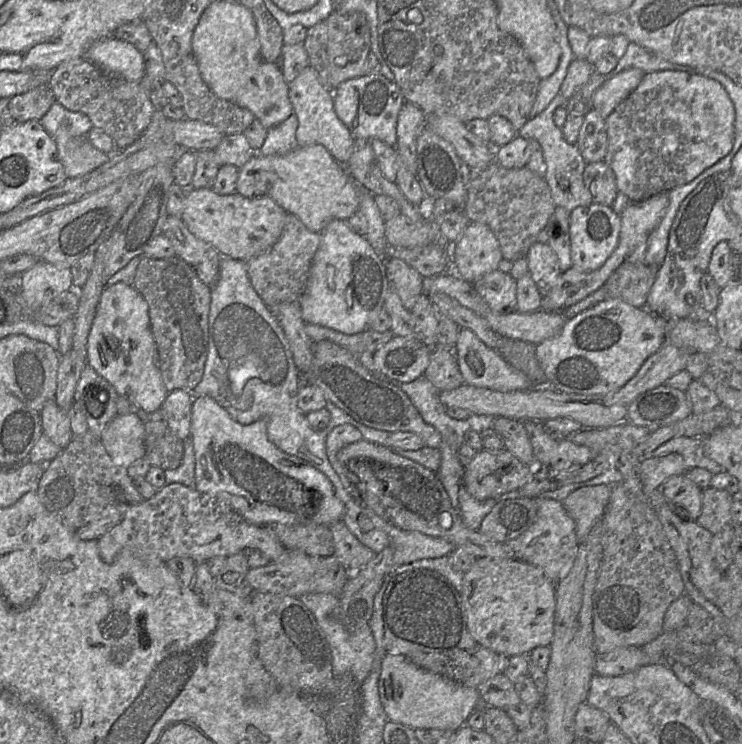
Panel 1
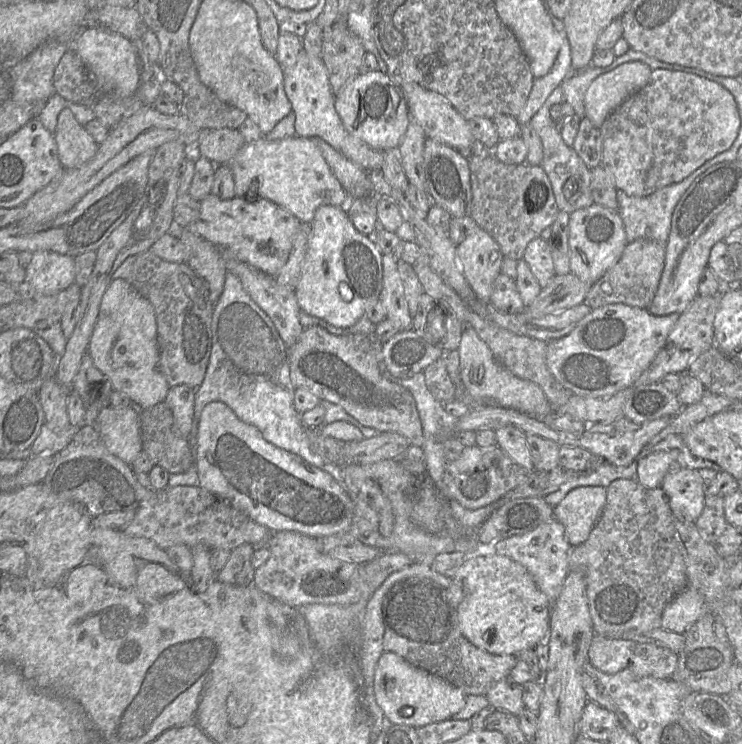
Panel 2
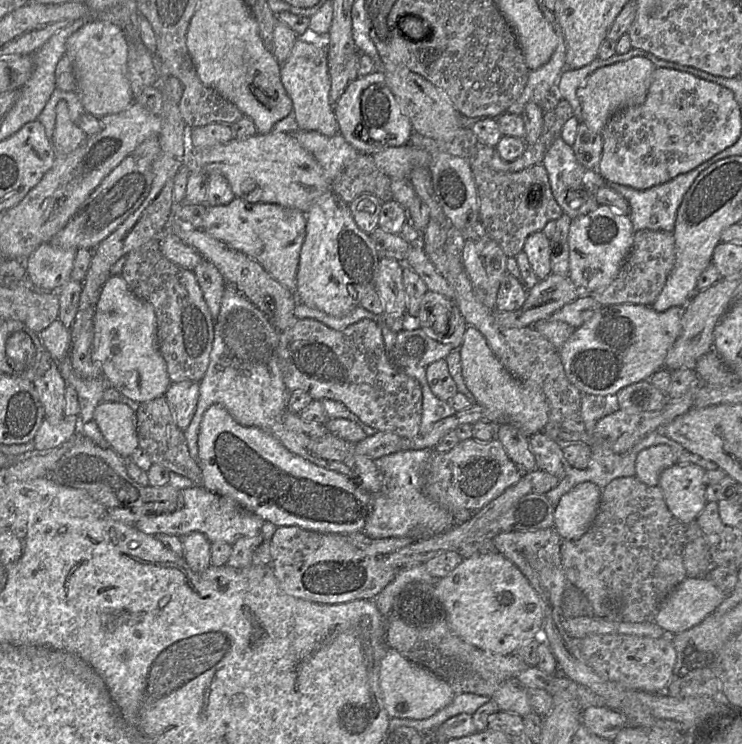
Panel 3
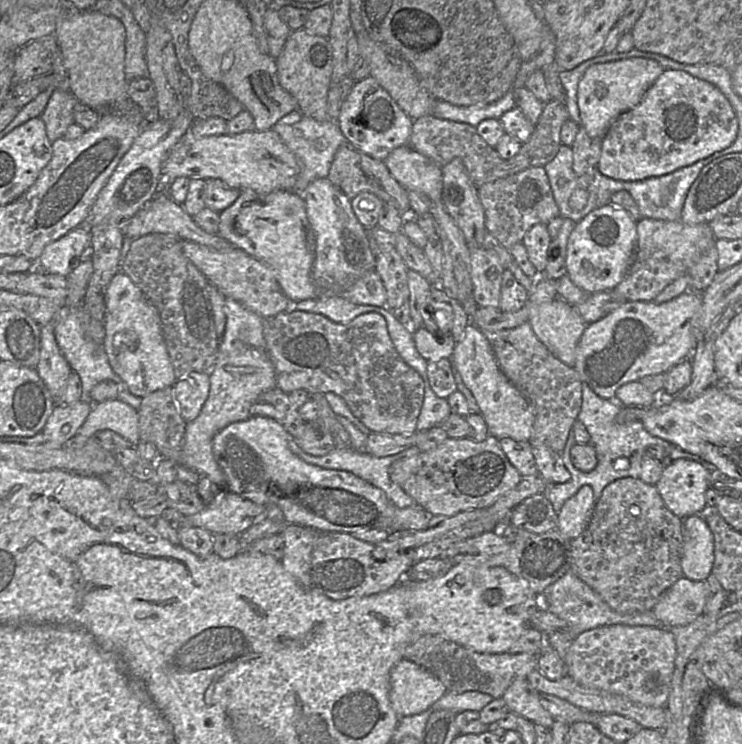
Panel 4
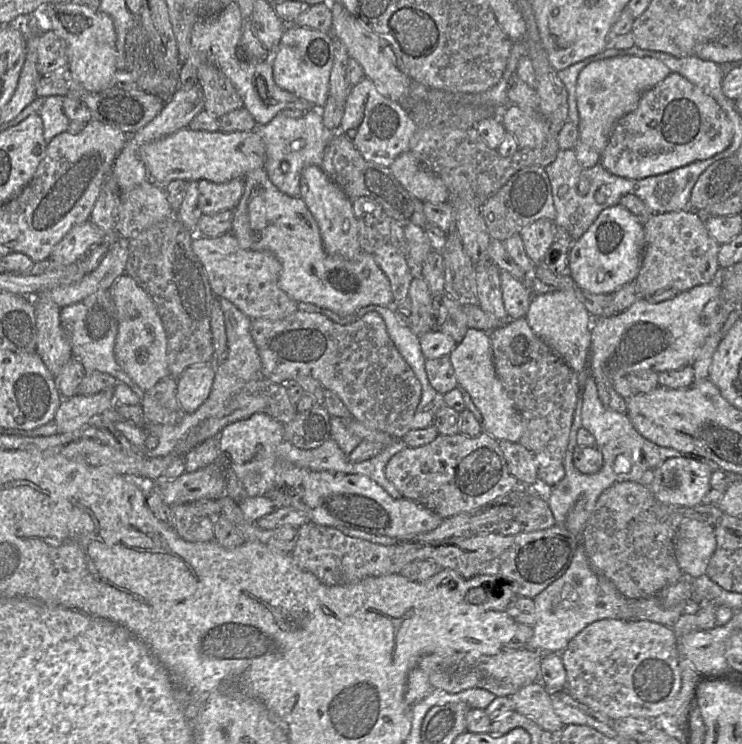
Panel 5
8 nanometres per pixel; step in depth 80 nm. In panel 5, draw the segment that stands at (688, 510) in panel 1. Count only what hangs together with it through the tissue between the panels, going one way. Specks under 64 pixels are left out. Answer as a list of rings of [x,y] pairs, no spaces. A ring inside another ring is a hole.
[[[673,457],[654,469],[654,479],[649,487],[657,501],[675,506],[692,507],[702,503],[703,497],[711,489],[710,467],[695,459]]]

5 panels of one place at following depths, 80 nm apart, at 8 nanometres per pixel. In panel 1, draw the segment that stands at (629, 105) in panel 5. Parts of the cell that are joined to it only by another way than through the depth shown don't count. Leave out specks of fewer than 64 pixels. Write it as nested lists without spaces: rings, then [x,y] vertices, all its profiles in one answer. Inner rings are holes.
[[[639,68],[625,69],[605,82],[594,94],[592,108],[604,119],[633,91],[646,73]]]

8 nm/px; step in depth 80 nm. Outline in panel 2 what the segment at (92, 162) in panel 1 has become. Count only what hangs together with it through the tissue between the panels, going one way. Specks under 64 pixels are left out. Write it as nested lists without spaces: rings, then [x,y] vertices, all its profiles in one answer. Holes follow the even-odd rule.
[[[68,108],[60,112],[53,138],[60,163],[66,170],[84,165],[98,150],[98,144],[76,121]]]

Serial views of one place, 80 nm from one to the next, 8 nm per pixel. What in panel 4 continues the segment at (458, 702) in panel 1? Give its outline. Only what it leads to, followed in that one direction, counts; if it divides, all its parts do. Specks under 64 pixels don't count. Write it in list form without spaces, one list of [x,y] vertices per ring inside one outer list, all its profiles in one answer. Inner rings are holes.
[[[405,658],[390,672],[389,699],[399,717],[419,714],[447,692],[430,671]]]

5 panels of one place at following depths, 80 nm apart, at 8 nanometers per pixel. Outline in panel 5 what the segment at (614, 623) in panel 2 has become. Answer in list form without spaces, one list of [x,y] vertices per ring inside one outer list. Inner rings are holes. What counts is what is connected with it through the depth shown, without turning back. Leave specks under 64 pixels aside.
[[[640,482],[615,483],[599,496],[580,535],[580,544],[583,546],[592,568],[608,578],[617,590],[628,599],[656,596],[661,590],[683,578],[675,556],[676,528],[659,520],[651,513],[651,507],[656,501],[650,488]]]

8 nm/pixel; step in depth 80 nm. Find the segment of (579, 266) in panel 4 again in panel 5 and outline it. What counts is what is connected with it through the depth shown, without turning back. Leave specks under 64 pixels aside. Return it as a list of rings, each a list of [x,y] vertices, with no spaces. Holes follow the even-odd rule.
[[[621,205],[604,209],[589,229],[569,250],[567,273],[578,287],[594,294],[607,295],[633,282],[644,255],[643,224]]]

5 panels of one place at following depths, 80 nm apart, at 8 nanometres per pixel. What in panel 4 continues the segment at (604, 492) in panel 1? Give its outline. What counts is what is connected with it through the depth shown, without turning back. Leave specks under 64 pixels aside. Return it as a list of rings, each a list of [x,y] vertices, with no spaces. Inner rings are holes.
[[[588,485],[582,486],[563,504],[557,514],[556,529],[566,539],[576,539],[588,526],[595,506],[593,489]]]

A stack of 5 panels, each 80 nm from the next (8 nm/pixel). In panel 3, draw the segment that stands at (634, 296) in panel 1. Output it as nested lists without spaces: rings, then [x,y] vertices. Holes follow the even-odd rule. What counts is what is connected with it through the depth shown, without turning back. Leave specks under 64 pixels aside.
[[[638,230],[634,232],[633,244],[613,282],[589,294],[603,307],[619,304],[637,304],[651,306],[661,293],[676,258],[673,232]]]

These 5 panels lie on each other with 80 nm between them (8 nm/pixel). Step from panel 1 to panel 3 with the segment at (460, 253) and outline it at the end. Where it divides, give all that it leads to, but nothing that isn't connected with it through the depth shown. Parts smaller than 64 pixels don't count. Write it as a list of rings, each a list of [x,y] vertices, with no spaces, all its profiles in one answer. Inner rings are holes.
[[[493,239],[466,240],[462,247],[462,264],[474,293],[488,308],[495,309],[497,293],[506,271],[507,256]]]

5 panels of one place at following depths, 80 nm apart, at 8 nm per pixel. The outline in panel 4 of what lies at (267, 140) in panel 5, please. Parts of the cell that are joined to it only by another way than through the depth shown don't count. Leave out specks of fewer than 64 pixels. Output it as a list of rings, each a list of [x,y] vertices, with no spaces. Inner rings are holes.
[[[303,116],[300,121],[292,125],[276,123],[271,129],[279,134],[297,159],[299,173],[296,177],[293,192],[300,195],[315,179],[328,178],[335,153],[341,145],[348,142],[335,121],[317,121],[308,116]]]

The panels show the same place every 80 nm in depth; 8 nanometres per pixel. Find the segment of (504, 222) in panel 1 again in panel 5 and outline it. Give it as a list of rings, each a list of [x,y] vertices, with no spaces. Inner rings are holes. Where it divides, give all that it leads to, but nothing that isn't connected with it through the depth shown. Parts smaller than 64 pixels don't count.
[[[530,166],[515,173],[500,190],[481,206],[481,215],[492,239],[504,242],[539,219],[555,221],[556,209],[551,186],[544,168]]]

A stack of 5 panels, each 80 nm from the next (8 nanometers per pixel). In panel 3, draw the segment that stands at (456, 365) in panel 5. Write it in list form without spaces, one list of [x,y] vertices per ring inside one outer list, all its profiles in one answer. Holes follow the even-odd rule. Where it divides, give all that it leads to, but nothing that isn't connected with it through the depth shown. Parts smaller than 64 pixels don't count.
[[[467,326],[458,350],[462,376],[474,403],[497,413],[500,421],[516,426],[527,437],[543,431],[548,422],[549,407],[544,393],[538,386],[525,383],[510,374],[496,358],[484,336],[473,326]]]

